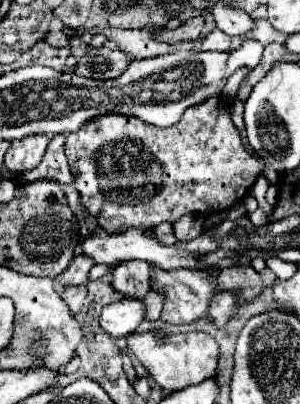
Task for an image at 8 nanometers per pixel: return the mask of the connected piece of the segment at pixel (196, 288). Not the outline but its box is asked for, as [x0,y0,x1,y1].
[150,268,216,324]

